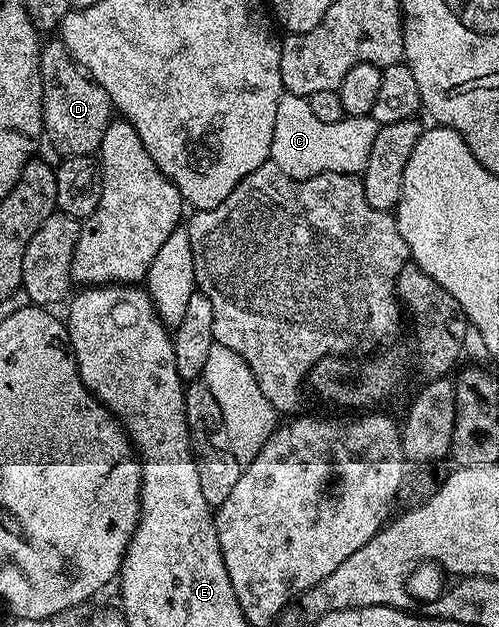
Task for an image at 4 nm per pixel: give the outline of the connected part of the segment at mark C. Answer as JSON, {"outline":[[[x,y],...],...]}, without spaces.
{"outline":[[[285,93],[277,101],[277,117],[273,125],[270,162],[276,163],[290,179],[312,179],[325,173],[358,176],[369,161],[369,149],[377,141],[381,124],[370,115],[344,117],[336,123],[319,120],[309,109],[309,101],[301,95]]]}

